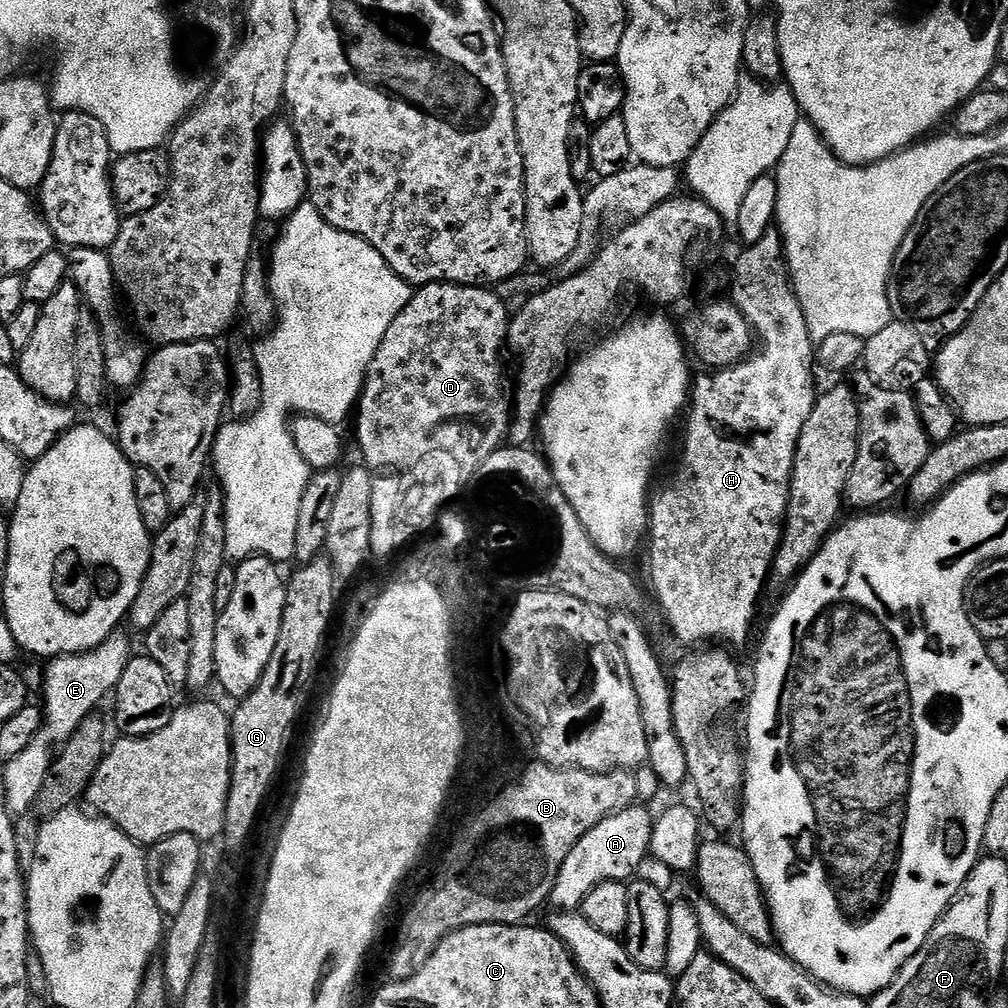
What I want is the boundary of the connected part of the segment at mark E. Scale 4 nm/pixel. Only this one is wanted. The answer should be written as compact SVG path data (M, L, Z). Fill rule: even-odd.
M117 630L89 652L81 652L74 656L57 656L47 661L48 668L43 669L42 683L44 724L30 742L30 746L26 746L26 750L22 750L18 758L14 758L2 768L4 771L2 786L6 790L9 812L28 814L37 807L40 791L46 782L46 774L52 770L54 749L61 742L67 742L83 720L93 715L99 709L96 707L107 696L109 699L115 693L118 678L122 678L122 670L126 670L133 655L131 638L124 633L124 630Z

